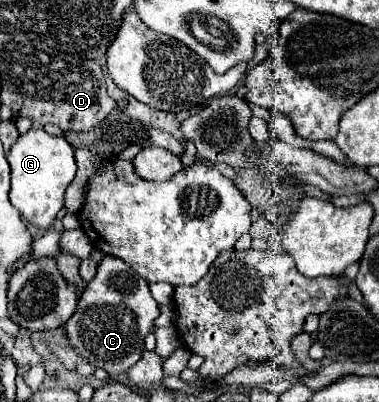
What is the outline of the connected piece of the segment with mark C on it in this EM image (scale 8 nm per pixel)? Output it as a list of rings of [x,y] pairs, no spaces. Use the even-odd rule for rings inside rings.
[[[104,256],[104,260],[98,264],[96,278],[86,286],[78,300],[78,310],[66,322],[64,330],[78,354],[114,376],[128,372],[128,368],[140,360],[144,336],[152,330],[158,314],[160,308],[150,296],[148,282],[142,280],[142,276],[138,276],[120,258]]]

